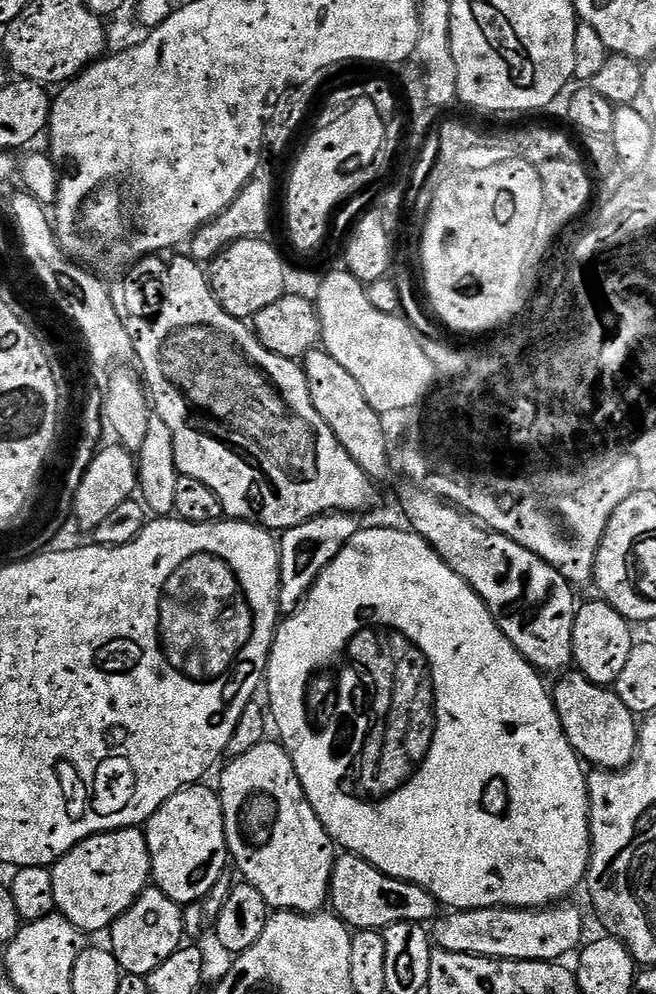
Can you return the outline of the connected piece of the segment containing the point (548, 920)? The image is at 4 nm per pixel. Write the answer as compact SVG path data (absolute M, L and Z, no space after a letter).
M572 902L547 908L469 908L444 915L430 928L431 939L441 952L489 956L492 960L560 962L567 952L575 953L585 939L584 916Z

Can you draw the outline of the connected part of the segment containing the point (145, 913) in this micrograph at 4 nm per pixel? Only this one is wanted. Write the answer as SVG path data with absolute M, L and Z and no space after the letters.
M149 886L134 902L134 906L130 906L126 914L122 914L112 923L111 936L110 950L120 963L121 973L146 978L185 943L181 905L174 903L160 888Z

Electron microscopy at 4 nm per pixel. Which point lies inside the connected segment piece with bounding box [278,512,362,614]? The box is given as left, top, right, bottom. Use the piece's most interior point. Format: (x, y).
(306, 550)

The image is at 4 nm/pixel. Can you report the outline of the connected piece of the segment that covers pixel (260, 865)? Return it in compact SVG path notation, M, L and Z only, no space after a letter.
M265 742L254 746L254 750L249 750L247 754L231 757L227 762L229 764L225 766L224 773L220 776L220 784L218 783L218 795L220 805L222 806L222 814L224 815L224 833L226 834L226 842L228 843L228 854L234 868L236 864L237 869L235 868L235 871L237 873L240 871L244 875L241 877L243 877L247 884L254 886L254 890L258 890L258 894L262 894L262 898L267 902L269 909L282 912L303 912L305 914L321 911L330 900L328 883L336 865L338 848L332 837L328 835L328 831L322 826L318 814L314 814L314 810L302 790L302 782L294 770L294 762L288 757L288 751L279 742Z

